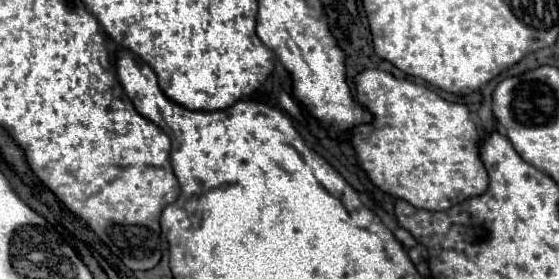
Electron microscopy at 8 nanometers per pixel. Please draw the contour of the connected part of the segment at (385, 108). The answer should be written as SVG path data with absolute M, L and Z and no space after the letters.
M367 69L359 73L355 77L355 85L357 101L373 113L373 123L359 125L353 131L353 149L357 153L359 165L381 191L427 211L447 211L449 207L487 191L489 177L479 157L479 145L483 139L475 123L469 119L467 105L445 101L429 87L395 79L381 69Z

